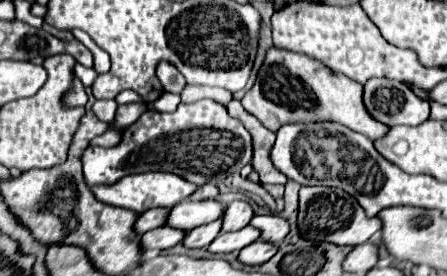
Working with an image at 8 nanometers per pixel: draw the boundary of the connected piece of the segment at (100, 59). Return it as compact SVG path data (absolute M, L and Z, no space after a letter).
M71 30L71 34L79 40L79 42L83 42L89 50L91 50L91 54L93 54L93 60L95 60L95 72L97 74L103 74L103 72L107 72L109 68L111 68L111 62L109 62L109 54L107 52L103 52L83 30Z

